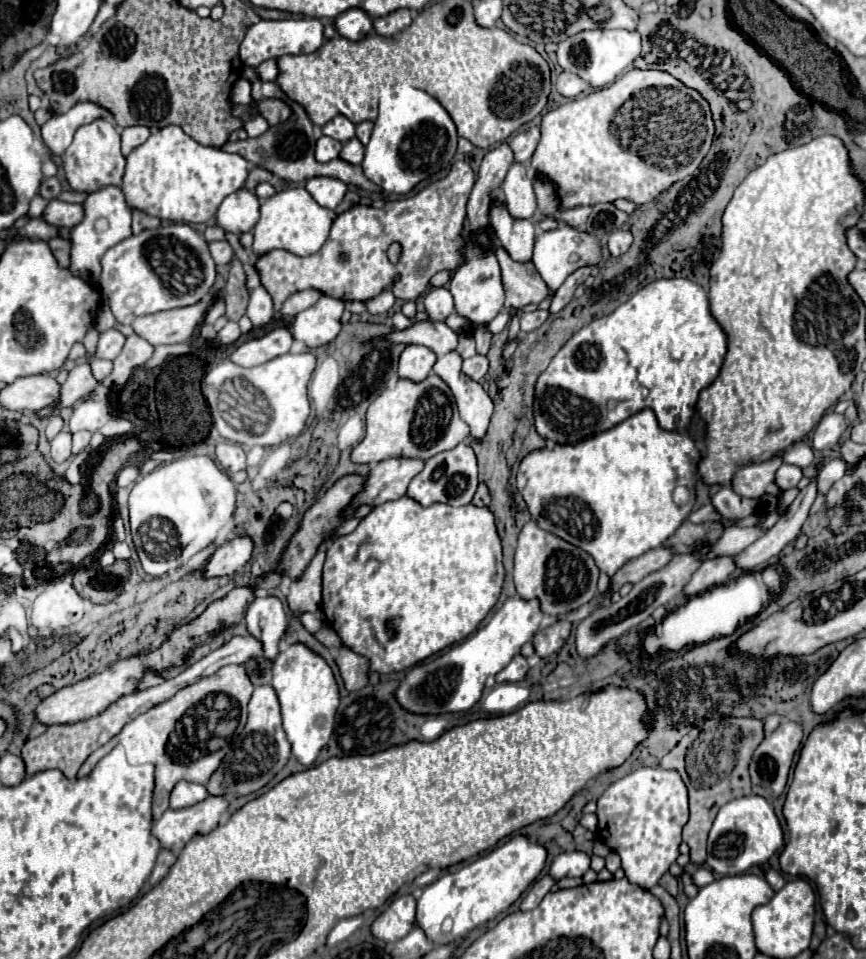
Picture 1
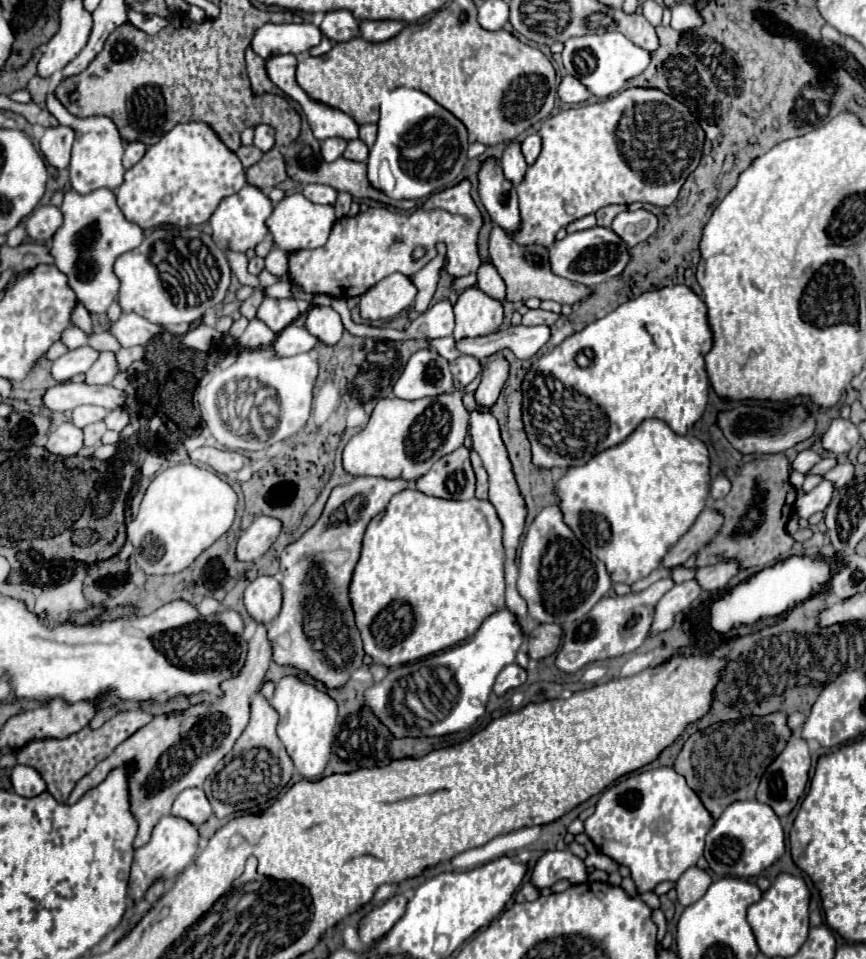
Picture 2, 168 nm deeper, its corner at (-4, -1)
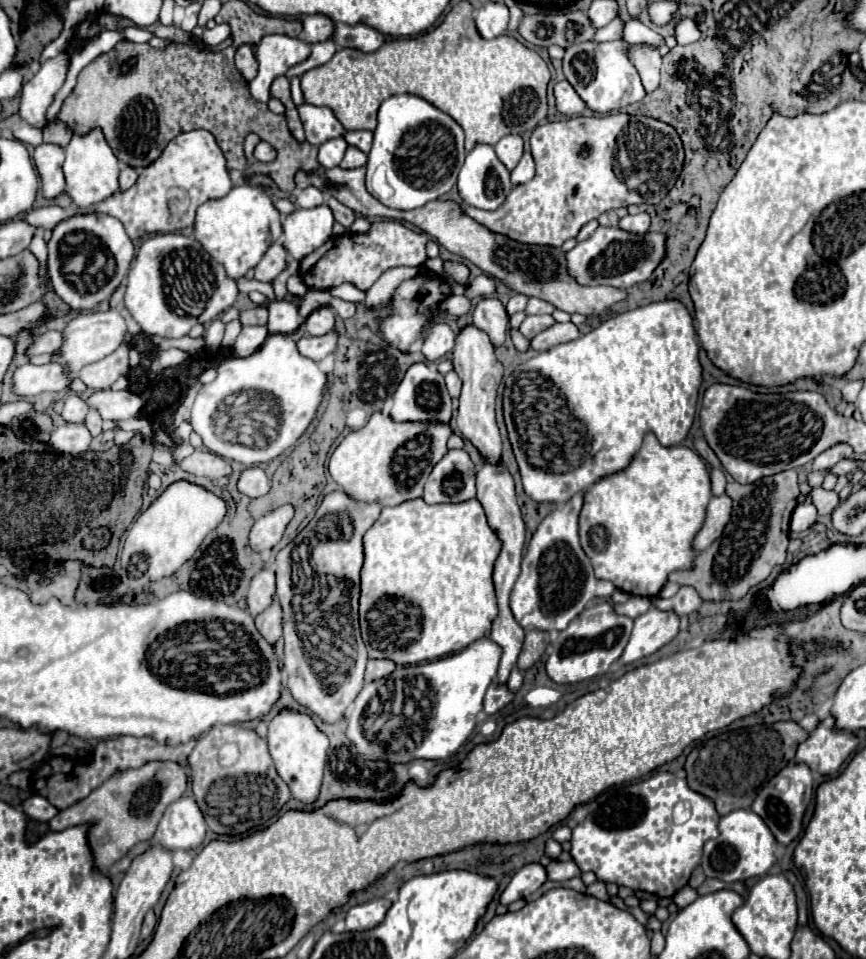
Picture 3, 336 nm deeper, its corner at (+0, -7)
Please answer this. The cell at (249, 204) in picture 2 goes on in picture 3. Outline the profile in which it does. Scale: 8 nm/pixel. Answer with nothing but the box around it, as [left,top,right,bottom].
[193,183,281,279]

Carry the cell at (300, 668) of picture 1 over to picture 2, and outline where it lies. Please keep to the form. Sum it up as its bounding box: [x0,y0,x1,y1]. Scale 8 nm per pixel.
[271,675,337,781]

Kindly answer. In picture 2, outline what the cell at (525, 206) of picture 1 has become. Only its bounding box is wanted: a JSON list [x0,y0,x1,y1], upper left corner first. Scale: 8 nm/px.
[501,141,527,185]

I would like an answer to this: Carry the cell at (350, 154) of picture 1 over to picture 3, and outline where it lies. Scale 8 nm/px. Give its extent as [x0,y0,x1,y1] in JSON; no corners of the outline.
[339,145,367,169]

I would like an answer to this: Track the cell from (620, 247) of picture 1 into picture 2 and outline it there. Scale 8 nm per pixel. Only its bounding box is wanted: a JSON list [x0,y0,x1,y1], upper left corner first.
[611,209,657,247]

